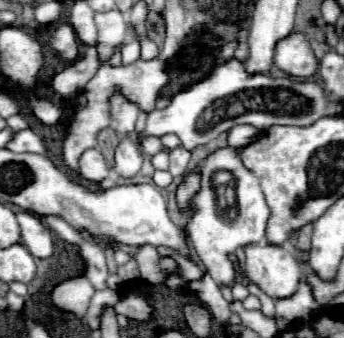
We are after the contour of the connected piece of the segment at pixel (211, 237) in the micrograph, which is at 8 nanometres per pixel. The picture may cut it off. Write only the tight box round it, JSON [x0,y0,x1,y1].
[184,147,268,287]

